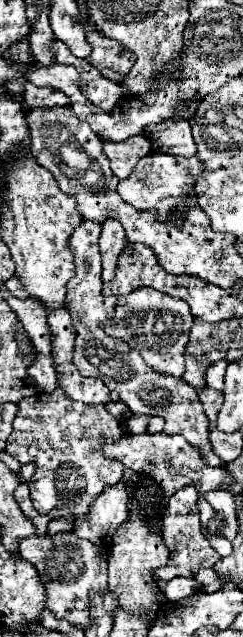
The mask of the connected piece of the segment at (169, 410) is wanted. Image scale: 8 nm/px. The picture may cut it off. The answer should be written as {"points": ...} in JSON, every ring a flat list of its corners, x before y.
{"points":[[84,219,68,239,68,249,72,251,74,265,76,265,76,275,68,281,68,301,66,301,66,307,72,315,72,325,76,327,76,349,74,349,72,363,76,365,80,375,100,377,110,391,116,391,120,395,120,399,130,407,132,413,164,417,166,421,164,431,170,435,176,435,176,433,184,435,188,443,196,445,202,451,210,467,224,465,210,447,208,419,202,411,202,403,198,399,196,389,172,375,156,375,156,371,152,371,144,363,138,351,132,351,128,343,120,343,120,339,112,339,110,335,106,335,104,325,108,325,108,319,116,309,116,297,102,297,100,293,102,267,100,267,98,237,100,237,100,225]]}

